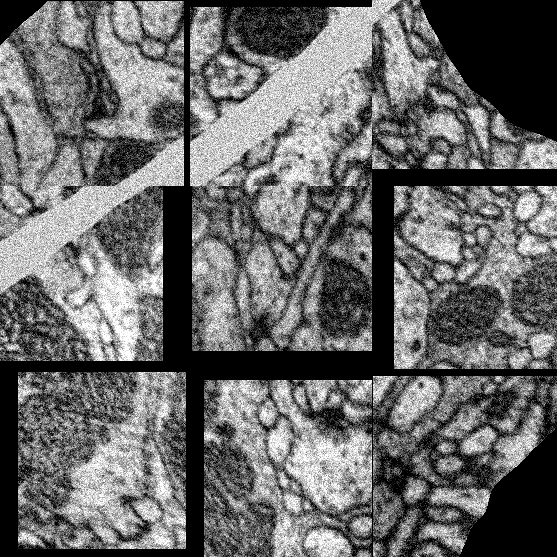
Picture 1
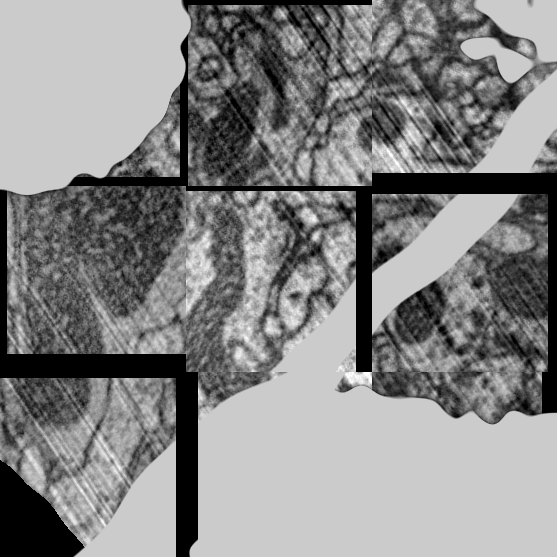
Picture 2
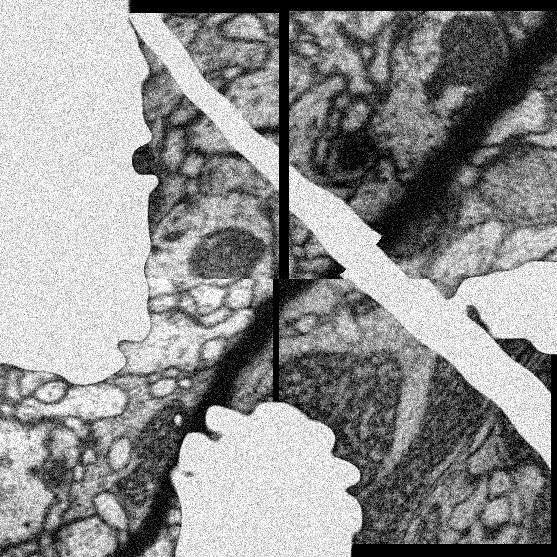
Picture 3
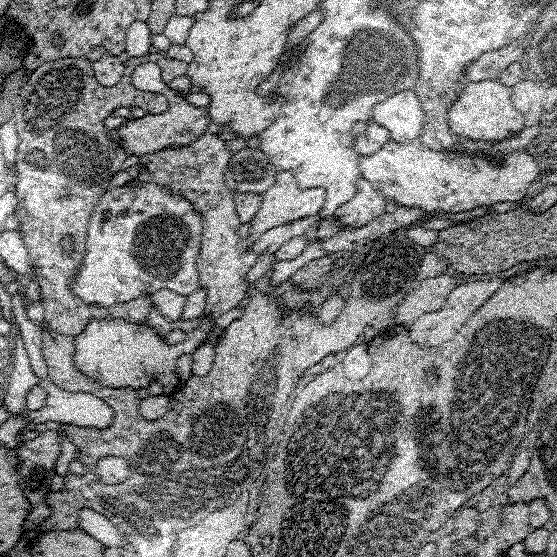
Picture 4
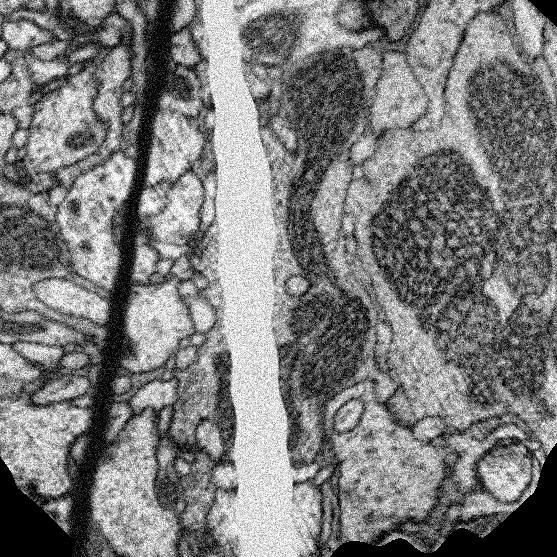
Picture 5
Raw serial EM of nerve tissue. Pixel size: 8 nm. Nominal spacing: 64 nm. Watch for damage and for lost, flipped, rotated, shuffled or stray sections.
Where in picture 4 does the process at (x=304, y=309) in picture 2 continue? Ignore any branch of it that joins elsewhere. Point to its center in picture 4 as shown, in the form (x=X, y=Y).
(x=195, y=171)

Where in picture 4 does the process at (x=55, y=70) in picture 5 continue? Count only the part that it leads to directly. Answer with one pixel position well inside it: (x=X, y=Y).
(x=182, y=84)

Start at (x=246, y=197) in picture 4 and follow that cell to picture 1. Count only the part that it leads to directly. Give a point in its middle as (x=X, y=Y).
(x=314, y=220)

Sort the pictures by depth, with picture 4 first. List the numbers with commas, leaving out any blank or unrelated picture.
4, 3, 1, 5, 2

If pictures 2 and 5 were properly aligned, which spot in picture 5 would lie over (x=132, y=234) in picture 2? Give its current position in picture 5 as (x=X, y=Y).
(x=433, y=227)

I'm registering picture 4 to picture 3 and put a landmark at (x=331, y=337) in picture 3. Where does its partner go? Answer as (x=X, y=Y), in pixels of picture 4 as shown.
(x=338, y=379)

